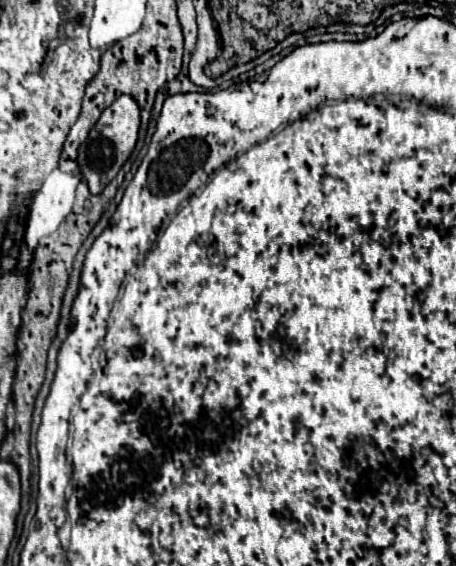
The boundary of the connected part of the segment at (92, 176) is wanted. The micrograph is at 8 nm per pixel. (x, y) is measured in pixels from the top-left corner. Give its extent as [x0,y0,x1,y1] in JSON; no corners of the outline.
[78,96,140,194]

